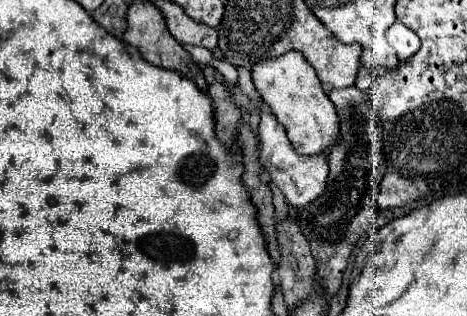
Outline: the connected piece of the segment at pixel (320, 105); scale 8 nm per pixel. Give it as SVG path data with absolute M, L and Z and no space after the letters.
M287 52L275 60L261 60L251 70L255 88L261 92L263 102L275 114L275 118L287 128L287 136L293 142L295 152L303 156L329 154L339 142L339 116L325 94L315 70L299 52Z

